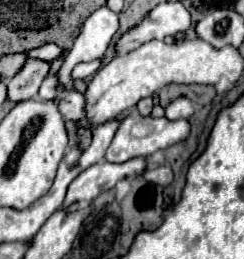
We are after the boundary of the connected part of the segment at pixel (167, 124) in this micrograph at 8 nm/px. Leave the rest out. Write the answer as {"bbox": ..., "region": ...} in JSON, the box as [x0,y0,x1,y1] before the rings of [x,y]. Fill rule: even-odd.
{"bbox":[105,113,189,163],"region":[[[135,113],[121,121],[105,159],[111,163],[125,163],[125,159],[135,159],[137,155],[149,157],[155,151],[183,141],[187,135],[189,123],[185,119],[167,121],[165,117],[153,119]]]}

